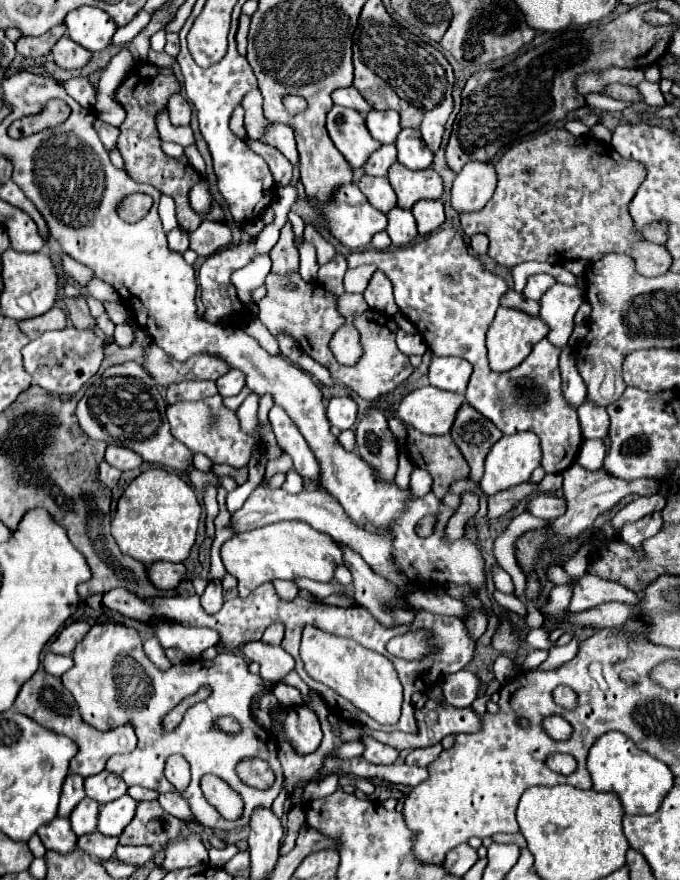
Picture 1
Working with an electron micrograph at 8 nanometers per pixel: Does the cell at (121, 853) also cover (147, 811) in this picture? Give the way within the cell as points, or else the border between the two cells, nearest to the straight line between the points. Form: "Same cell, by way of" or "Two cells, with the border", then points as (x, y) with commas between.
Two cells, with the border (119, 845), (144, 845), (151, 846), (156, 849)

